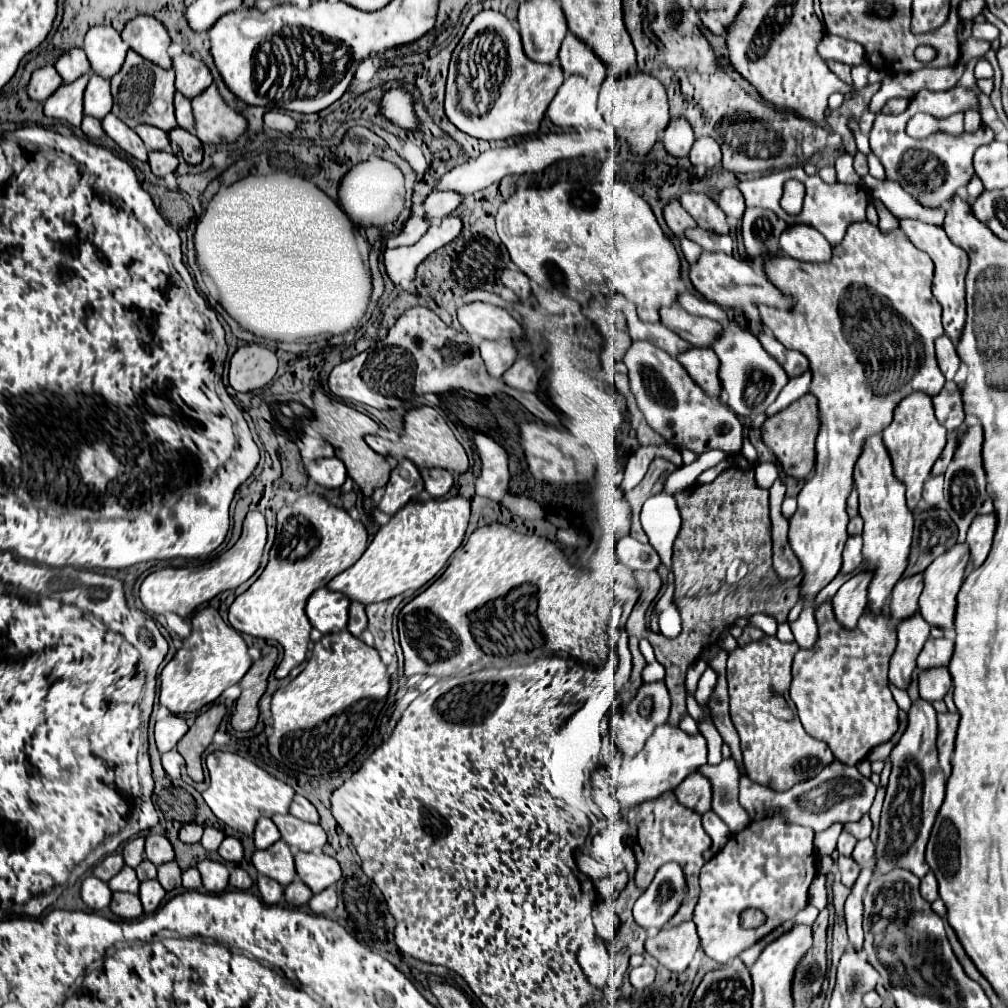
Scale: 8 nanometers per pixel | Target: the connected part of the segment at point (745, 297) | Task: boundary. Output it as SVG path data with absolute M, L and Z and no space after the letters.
M703 251L697 259L697 263L693 263L689 267L689 279L693 283L693 287L707 299L713 301L721 307L741 307L743 301L747 303L769 303L775 307L787 307L789 301L785 299L785 295L781 295L761 273L755 273L747 263L737 261L733 255L721 253L721 251Z

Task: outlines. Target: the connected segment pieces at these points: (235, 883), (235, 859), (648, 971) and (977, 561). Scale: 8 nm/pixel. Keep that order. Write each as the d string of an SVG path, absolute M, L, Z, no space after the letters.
M239 867L231 869L231 875L229 875L229 885L231 885L231 887L245 891L245 889L249 889L249 887L251 887L251 883L253 883L253 881L251 881L251 877L249 877L243 869L239 869Z
M225 837L223 843L219 845L217 853L225 859L225 861L231 861L231 863L239 863L243 859L243 847L239 843L239 839L235 837Z
M641 965L629 971L629 983L635 989L647 989L655 981L655 969L651 965Z
M995 513L991 515L977 515L967 531L967 545L971 551L971 561L973 567L981 567L981 563L987 559L989 549L991 549L991 541L993 541L993 533L995 533Z

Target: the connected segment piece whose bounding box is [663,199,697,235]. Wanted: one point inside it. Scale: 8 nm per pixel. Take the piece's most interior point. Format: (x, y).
(677, 219)

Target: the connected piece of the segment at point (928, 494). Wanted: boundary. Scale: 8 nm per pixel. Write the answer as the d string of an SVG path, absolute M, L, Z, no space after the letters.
M931 477L931 479L925 481L923 499L931 507L935 507L935 505L941 503L941 499L943 499L943 477Z

